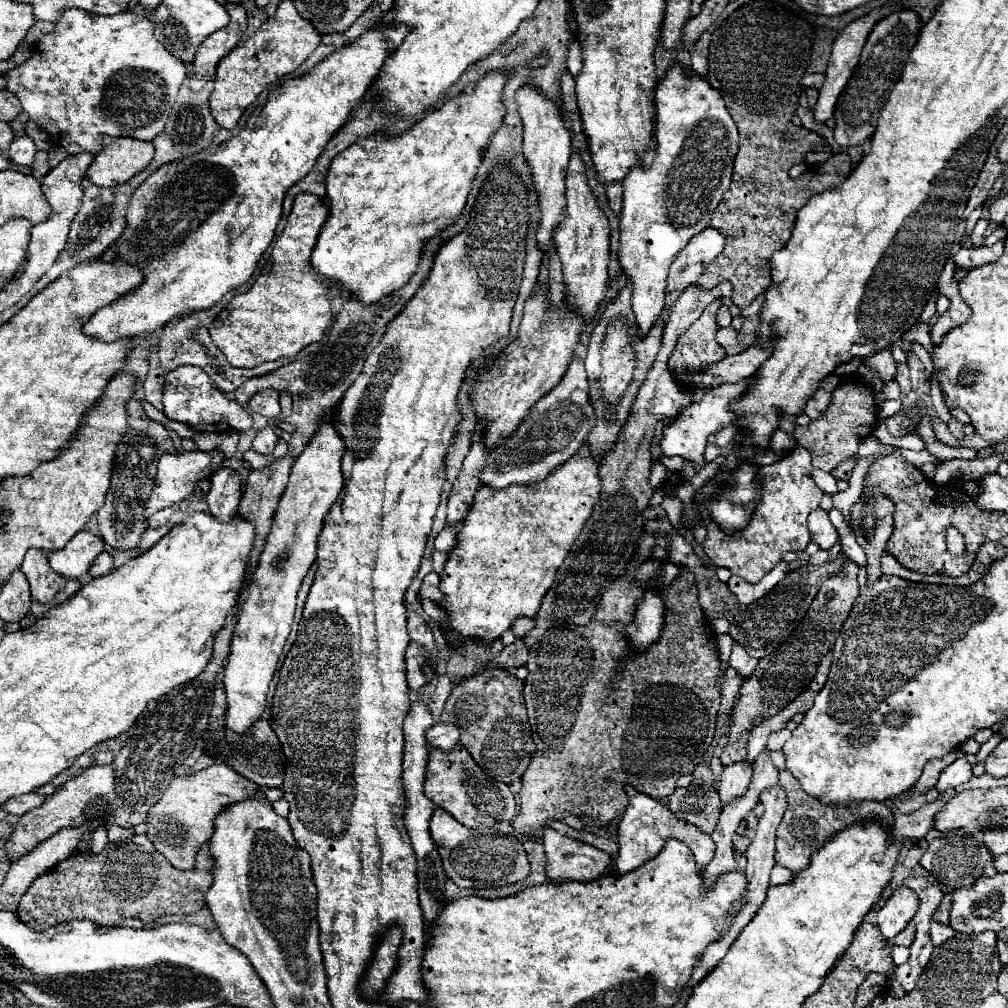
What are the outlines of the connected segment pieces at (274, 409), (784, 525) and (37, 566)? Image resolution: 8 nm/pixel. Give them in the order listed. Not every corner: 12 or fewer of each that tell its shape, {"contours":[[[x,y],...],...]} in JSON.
{"contours":[[[262,389],[250,407],[264,417],[280,415],[278,391]],[[796,447],[760,467],[762,501],[730,537],[708,525],[704,551],[758,583],[784,551],[810,543],[822,491]],[[30,549],[22,571],[32,599],[48,603],[64,587],[40,549]]]}

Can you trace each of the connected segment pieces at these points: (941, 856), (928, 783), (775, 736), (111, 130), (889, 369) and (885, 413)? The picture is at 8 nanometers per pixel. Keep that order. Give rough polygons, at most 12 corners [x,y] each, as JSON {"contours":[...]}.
{"contours":[[[974,835],[930,843],[920,865],[950,891],[996,875]],[[948,753],[930,759],[922,771],[916,789],[932,789],[942,773],[956,757]],[[788,729],[768,735],[768,749],[782,749],[790,739]],[[66,9],[6,73],[70,155],[162,133],[186,65],[148,17]],[[890,349],[874,353],[868,365],[886,381],[894,379],[896,361]],[[888,399],[878,409],[878,419],[896,415],[902,407],[900,399]]]}

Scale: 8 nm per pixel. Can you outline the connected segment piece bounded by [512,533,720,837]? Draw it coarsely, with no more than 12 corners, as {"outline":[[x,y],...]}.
{"outline":[[628,575],[530,647],[522,837],[606,827],[712,743],[716,633],[694,575],[658,643],[622,637]]}

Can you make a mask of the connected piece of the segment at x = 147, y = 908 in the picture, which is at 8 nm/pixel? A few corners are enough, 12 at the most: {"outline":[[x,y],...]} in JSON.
{"outline":[[146,835],[74,853],[16,915],[34,931],[198,913],[214,881],[166,863]]}

